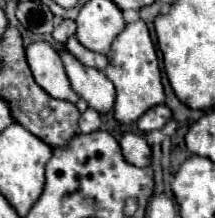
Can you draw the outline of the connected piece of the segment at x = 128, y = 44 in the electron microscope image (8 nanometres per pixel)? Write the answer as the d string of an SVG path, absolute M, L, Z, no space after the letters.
M143 20L125 26L125 30L113 40L107 58L109 58L109 66L105 68L105 76L113 82L117 90L113 114L121 124L133 124L141 114L145 114L145 110L164 103L165 94L161 86L159 60Z

